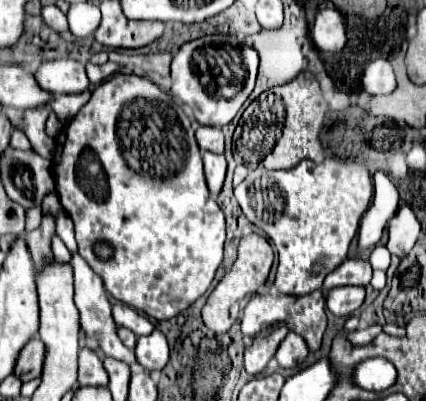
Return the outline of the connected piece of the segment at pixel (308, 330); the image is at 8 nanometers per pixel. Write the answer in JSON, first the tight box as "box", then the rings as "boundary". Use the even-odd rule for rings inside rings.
{"box":[242,291,326,351],"boundary":[[[314,291],[302,297],[294,295],[268,295],[268,293],[256,293],[242,313],[242,333],[244,335],[256,335],[258,331],[274,325],[274,323],[286,323],[286,327],[308,343],[310,351],[316,351],[322,343],[322,335],[326,329],[326,311],[324,311],[324,295],[322,291]]]}

